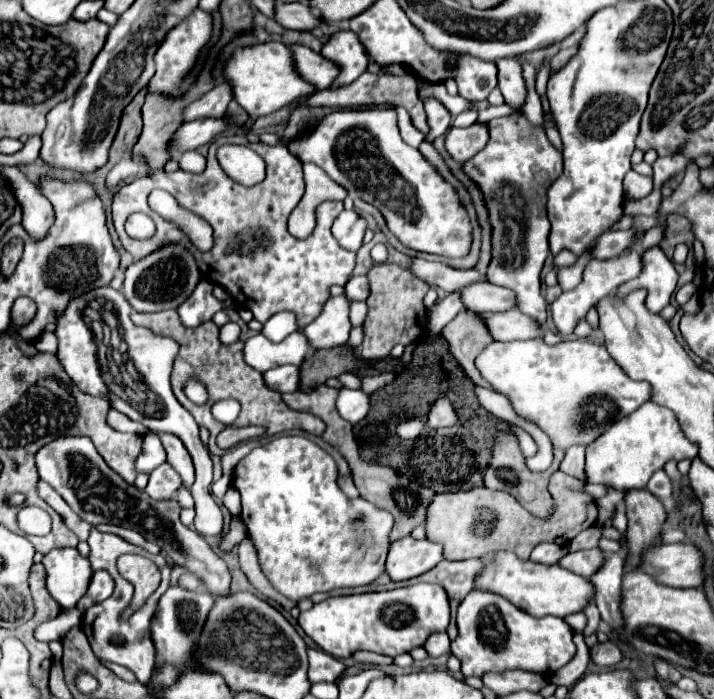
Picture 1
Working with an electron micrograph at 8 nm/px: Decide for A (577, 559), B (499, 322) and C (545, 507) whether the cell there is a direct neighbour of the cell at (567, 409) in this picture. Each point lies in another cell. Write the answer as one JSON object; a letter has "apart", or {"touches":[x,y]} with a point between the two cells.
{"A":"apart","B":{"touches":[518,339]},"C":{"touches":[560,448]}}

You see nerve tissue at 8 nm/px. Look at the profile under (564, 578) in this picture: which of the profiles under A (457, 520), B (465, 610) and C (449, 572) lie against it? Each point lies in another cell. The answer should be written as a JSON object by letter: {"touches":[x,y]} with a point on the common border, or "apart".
{"A":{"touches":[506,552]},"B":{"touches":[516,605]},"C":{"touches":[479,572]}}

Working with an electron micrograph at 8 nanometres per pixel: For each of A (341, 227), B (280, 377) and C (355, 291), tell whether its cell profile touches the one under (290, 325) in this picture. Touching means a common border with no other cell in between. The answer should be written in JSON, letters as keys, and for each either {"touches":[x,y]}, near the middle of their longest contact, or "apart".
{"A":"apart","B":"apart","C":"apart"}

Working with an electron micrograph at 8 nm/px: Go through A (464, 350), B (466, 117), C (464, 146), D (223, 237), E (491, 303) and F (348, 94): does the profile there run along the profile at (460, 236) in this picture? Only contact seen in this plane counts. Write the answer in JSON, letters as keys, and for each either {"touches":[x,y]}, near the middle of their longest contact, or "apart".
{"A":"apart","B":"apart","C":"apart","D":{"touches":[293,154]},"E":"apart","F":{"touches":[380,104]}}

